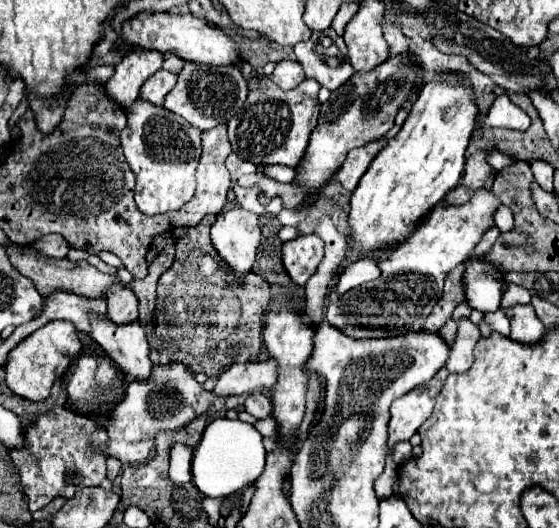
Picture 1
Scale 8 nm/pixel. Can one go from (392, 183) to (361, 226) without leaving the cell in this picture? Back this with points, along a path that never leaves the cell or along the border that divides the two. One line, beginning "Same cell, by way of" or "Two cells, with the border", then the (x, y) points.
Same cell, by way of (376, 202)

